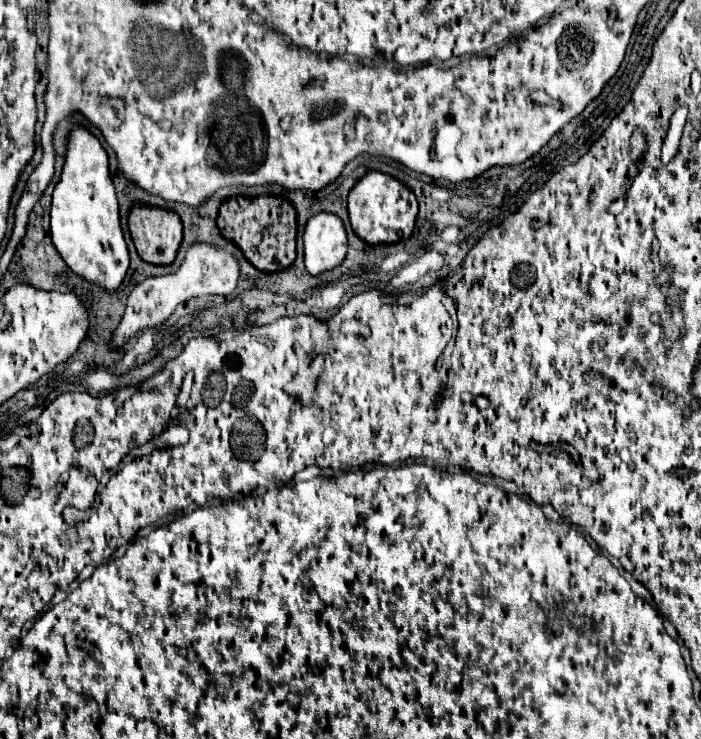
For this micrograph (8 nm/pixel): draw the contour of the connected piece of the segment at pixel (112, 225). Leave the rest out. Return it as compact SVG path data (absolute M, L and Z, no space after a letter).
M74 126L70 132L62 176L52 194L50 236L66 266L86 282L108 294L122 284L130 256L120 226L116 190L108 172L108 156L102 144L82 126Z

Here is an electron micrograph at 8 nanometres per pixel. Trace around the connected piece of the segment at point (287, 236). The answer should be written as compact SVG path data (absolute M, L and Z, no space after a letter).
M230 198L222 204L218 214L220 234L234 242L246 260L260 272L280 272L296 258L296 210L286 198Z

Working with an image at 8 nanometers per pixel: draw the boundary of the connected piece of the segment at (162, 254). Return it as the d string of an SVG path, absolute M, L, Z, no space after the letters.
M134 206L130 210L130 234L142 260L150 264L172 264L182 244L182 222L176 212Z

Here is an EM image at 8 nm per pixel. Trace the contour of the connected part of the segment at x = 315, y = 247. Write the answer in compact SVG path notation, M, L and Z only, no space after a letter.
M320 212L308 220L304 232L304 262L312 276L340 266L346 250L346 230L336 214Z

